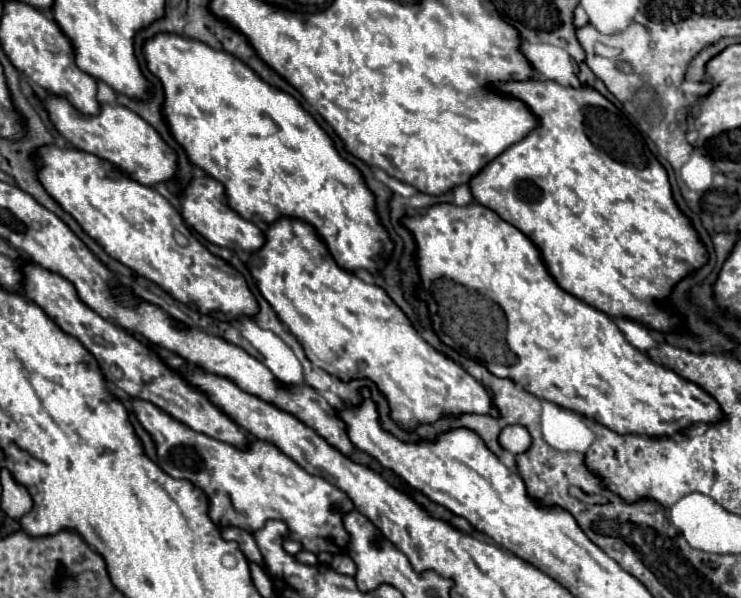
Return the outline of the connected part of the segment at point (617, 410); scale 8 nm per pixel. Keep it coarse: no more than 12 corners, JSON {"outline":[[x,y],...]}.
{"outline":[[481,204],[405,218],[453,348],[617,434],[719,402]]}

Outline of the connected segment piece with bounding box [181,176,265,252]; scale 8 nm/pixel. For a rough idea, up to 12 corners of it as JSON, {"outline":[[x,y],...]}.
{"outline":[[195,178],[183,218],[217,246],[259,250],[265,234],[225,204],[225,186]]}

